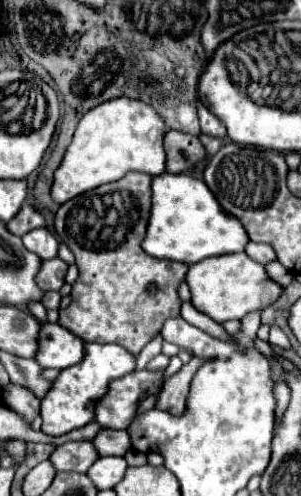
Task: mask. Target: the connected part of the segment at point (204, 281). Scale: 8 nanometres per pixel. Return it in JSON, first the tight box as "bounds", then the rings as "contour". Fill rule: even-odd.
{"bounds":[186,252,284,322],"contour":[[[246,252],[200,260],[190,266],[186,282],[192,292],[192,304],[216,322],[242,320],[248,312],[268,308],[284,292],[284,288],[266,274],[266,268],[254,262]]]}

